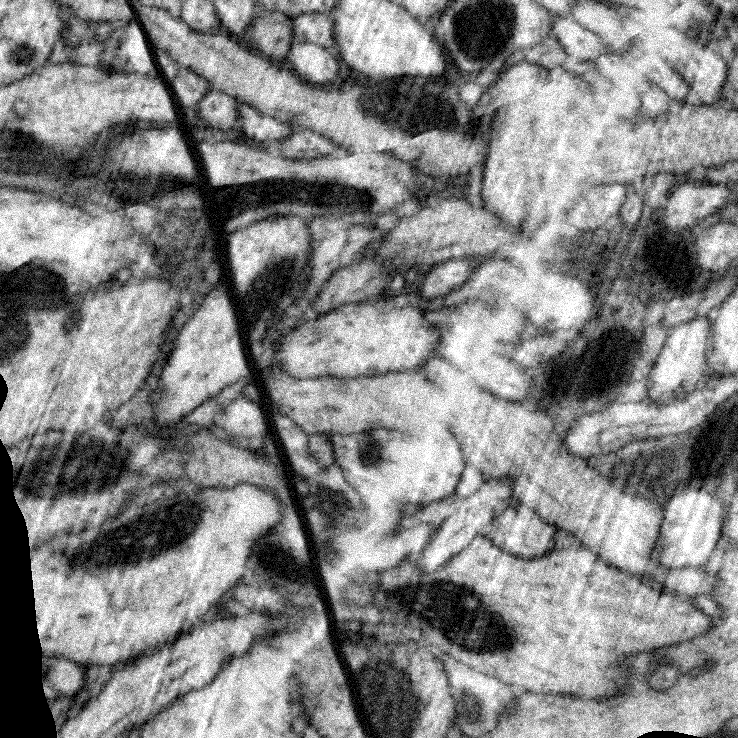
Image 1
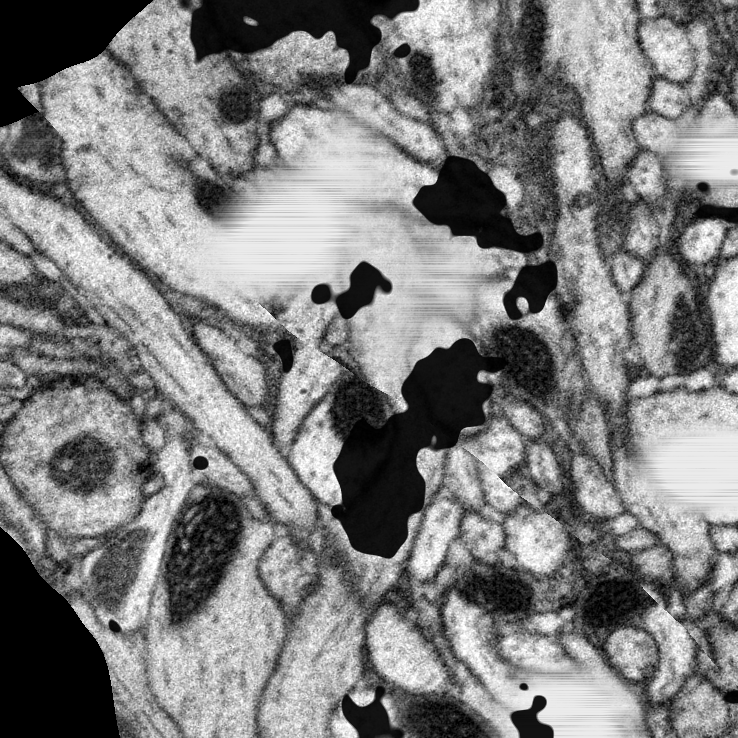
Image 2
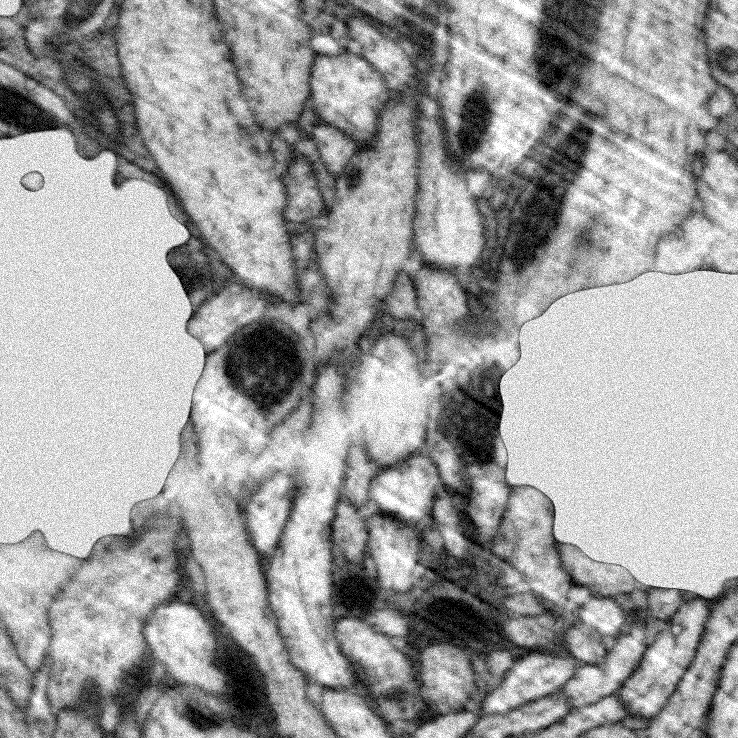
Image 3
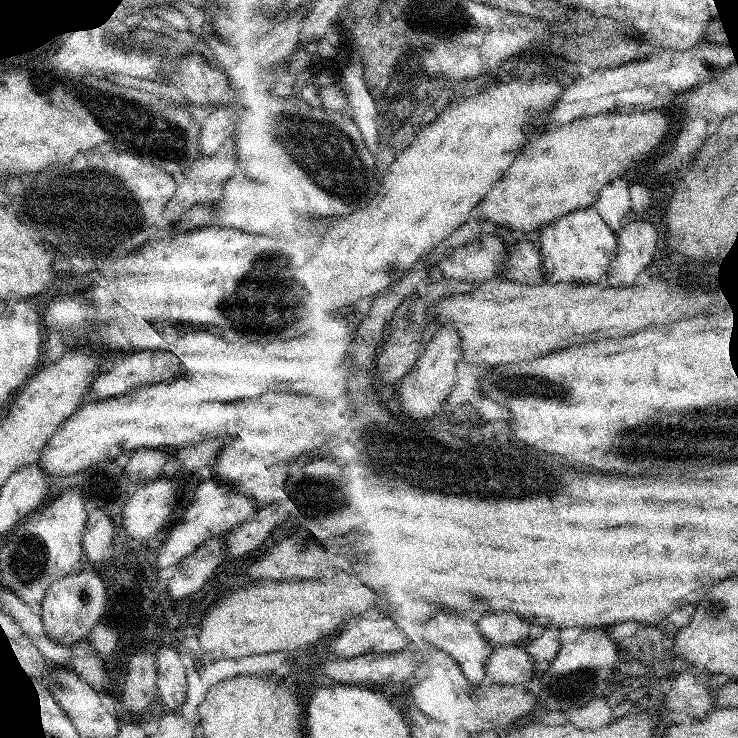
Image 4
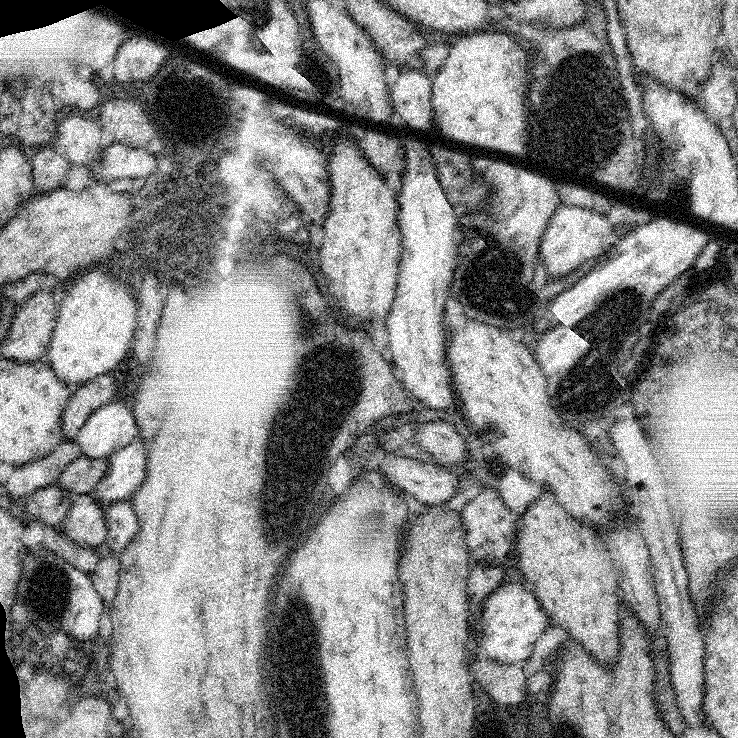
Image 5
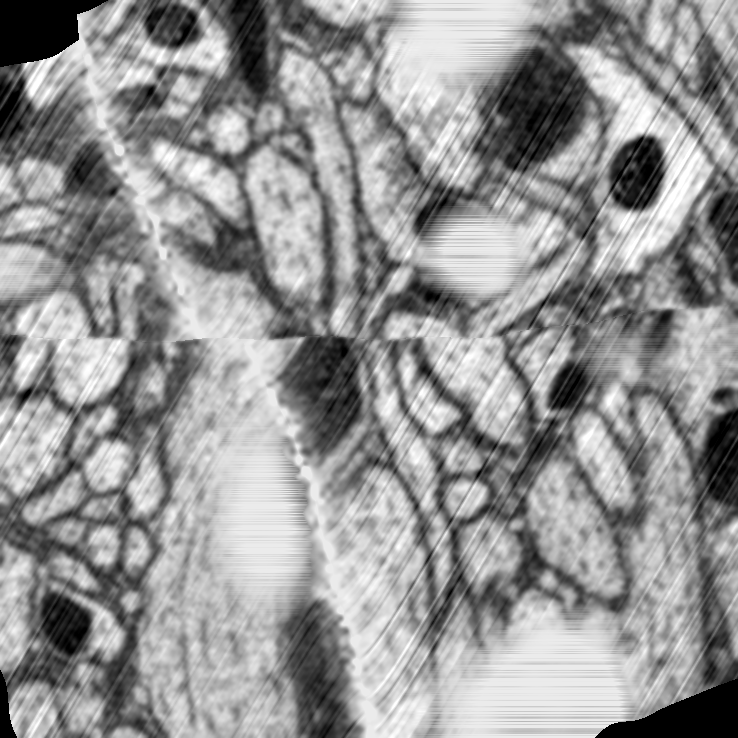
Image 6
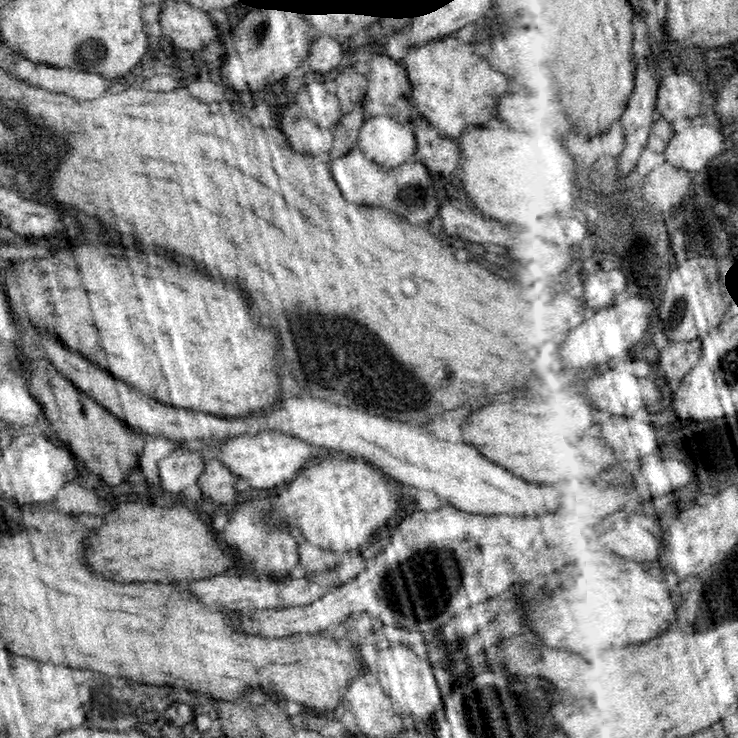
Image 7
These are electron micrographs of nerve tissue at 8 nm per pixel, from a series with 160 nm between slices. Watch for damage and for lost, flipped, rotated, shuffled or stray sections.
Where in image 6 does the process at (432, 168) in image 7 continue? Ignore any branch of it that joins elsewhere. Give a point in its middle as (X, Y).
(95, 424)

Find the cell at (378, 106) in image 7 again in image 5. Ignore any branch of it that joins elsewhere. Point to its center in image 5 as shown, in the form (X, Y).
(24, 481)

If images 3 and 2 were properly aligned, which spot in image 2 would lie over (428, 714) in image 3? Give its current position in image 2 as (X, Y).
(642, 699)

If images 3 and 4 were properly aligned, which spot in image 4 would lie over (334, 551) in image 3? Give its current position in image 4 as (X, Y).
(155, 444)

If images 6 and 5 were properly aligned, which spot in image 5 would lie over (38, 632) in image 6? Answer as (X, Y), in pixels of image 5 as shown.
(14, 582)

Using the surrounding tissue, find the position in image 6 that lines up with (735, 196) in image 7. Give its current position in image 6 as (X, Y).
(3, 104)

